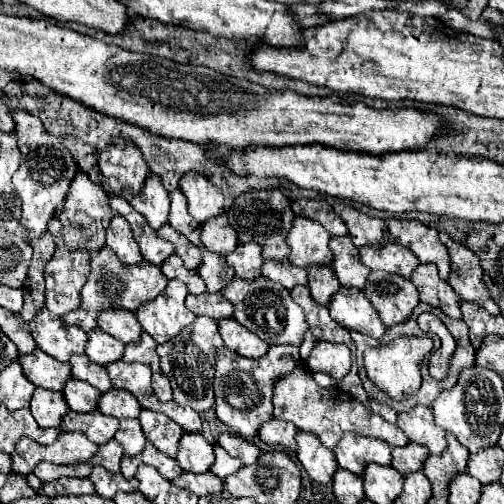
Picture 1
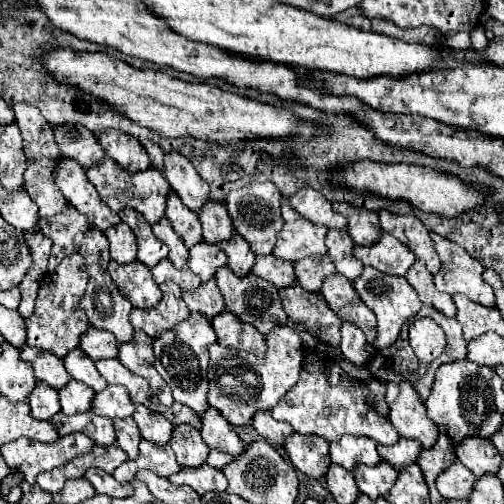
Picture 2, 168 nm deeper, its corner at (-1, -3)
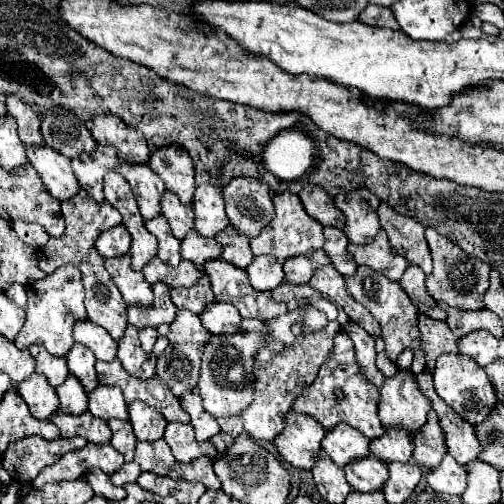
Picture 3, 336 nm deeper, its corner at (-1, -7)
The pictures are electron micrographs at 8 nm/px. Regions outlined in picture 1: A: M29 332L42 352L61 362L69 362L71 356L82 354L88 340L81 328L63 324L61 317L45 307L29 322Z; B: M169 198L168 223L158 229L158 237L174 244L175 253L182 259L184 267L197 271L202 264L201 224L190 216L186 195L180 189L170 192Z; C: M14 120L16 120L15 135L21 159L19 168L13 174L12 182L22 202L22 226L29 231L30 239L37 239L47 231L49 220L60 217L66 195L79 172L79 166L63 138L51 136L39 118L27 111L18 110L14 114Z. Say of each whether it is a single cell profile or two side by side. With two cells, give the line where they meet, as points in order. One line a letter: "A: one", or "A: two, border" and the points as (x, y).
A: one
B: two, border (168, 223), (192, 243), (200, 247)
C: one

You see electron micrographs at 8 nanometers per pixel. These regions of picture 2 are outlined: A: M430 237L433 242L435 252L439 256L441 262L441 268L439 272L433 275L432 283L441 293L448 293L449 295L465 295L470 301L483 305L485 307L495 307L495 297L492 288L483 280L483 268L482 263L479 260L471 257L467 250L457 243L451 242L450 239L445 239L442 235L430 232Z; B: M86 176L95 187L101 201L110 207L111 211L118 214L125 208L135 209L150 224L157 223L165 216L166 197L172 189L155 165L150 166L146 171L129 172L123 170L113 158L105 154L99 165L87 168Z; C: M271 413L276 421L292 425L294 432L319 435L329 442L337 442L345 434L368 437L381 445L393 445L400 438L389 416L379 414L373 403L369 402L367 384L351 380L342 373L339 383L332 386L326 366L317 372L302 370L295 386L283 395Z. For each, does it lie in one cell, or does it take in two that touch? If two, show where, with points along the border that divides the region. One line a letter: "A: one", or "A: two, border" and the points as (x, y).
A: one
B: one
C: one

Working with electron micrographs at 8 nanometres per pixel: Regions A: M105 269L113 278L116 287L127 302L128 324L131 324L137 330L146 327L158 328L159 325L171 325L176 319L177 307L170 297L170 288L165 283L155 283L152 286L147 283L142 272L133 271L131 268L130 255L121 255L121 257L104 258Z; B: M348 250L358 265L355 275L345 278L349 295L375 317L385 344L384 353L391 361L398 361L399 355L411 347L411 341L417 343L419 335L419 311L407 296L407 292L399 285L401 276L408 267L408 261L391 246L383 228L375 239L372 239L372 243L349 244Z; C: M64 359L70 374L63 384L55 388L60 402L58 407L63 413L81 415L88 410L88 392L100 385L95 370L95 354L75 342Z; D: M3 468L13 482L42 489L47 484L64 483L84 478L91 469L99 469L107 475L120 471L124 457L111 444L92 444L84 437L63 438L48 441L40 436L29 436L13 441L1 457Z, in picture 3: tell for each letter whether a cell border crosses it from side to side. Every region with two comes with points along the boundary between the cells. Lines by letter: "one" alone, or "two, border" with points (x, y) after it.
A: two, border (152, 286), (153, 301), (150, 305), (128, 306)
B: two, border (358, 266), (366, 265), (398, 282)
C: two, border (70, 374), (79, 381), (87, 392)
D: two, border (88, 442), (80, 448), (69, 450), (51, 465), (46, 466), (32, 480), (31, 485)

